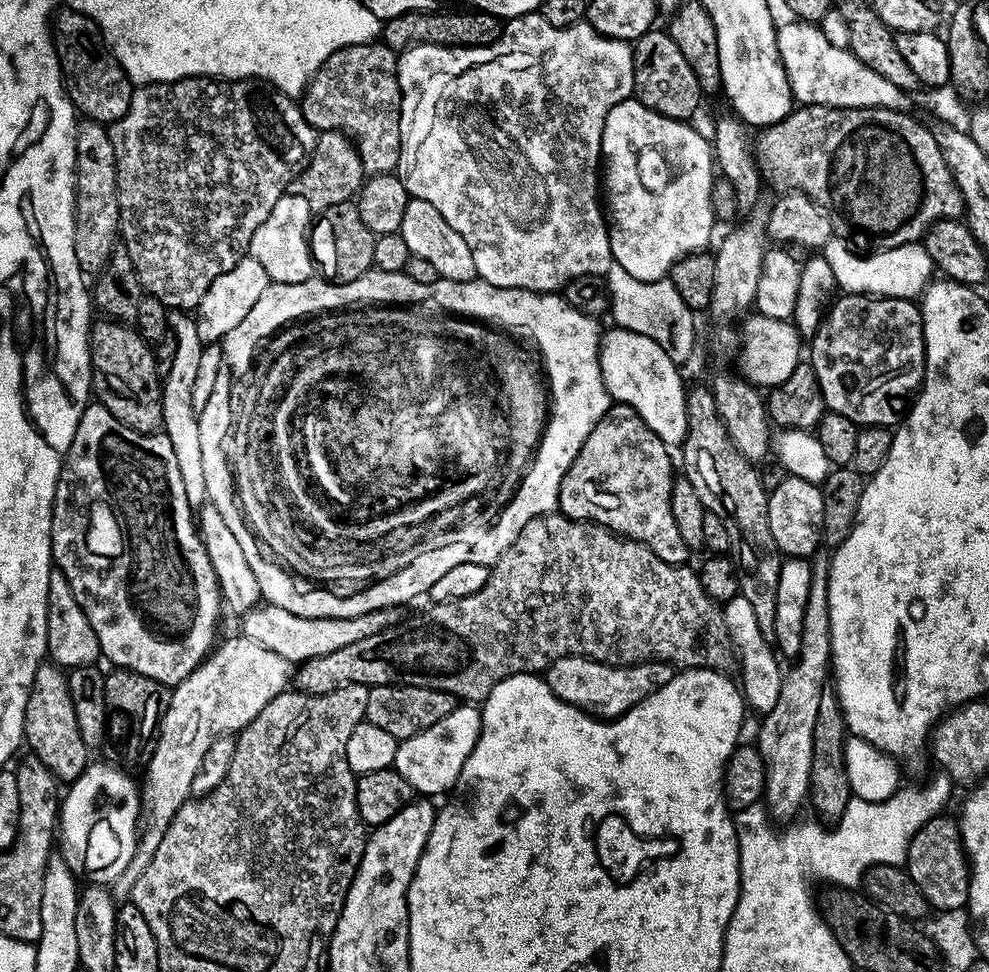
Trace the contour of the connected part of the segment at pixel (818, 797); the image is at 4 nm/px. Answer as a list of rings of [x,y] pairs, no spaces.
[[[831,687],[822,690],[819,699],[819,711],[815,716],[813,734],[813,758],[810,765],[810,776],[807,803],[817,812],[819,819],[824,822],[835,822],[846,810],[846,806],[854,798],[852,787],[846,774],[844,761],[844,742],[849,735],[848,726],[844,722],[842,706]]]

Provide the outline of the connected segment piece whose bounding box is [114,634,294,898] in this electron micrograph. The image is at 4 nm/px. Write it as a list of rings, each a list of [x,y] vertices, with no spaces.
[[[237,634],[219,648],[220,645],[181,684],[171,689],[172,697],[169,700],[167,697],[166,707],[158,720],[158,731],[154,736],[156,749],[148,760],[148,773],[144,776],[144,784],[142,780],[142,820],[148,825],[145,828],[143,825],[139,833],[136,853],[130,866],[126,866],[126,870],[114,882],[117,897],[131,897],[134,882],[142,876],[142,870],[146,870],[150,858],[154,858],[154,850],[158,850],[158,842],[162,842],[162,834],[167,830],[168,824],[193,795],[194,774],[198,774],[198,766],[202,766],[206,750],[210,750],[210,746],[218,737],[239,733],[240,729],[246,727],[278,693],[285,691],[293,679],[294,668],[289,661],[274,654],[274,650],[266,650],[266,646],[258,646],[258,642],[254,642],[249,636]]]

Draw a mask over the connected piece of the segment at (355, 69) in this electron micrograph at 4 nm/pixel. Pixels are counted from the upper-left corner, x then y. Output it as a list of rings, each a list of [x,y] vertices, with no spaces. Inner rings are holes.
[[[373,42],[370,44],[355,44],[349,48],[338,50],[334,54],[330,54],[330,58],[319,70],[312,76],[311,82],[304,90],[304,95],[299,101],[300,109],[304,112],[306,122],[310,122],[312,127],[320,132],[343,132],[346,136],[351,136],[356,148],[360,151],[360,161],[364,167],[365,173],[373,176],[380,176],[384,172],[392,172],[396,167],[398,158],[400,157],[400,137],[402,135],[402,120],[400,124],[400,87],[402,81],[398,75],[398,56],[393,52],[387,44],[383,42]]]

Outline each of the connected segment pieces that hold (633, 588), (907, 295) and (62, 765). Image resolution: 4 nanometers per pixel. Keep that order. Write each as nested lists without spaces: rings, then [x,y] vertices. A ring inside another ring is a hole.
[[[559,511],[548,512],[545,516],[535,516],[522,526],[518,538],[505,552],[498,557],[496,563],[491,565],[491,576],[484,586],[476,594],[470,594],[458,601],[450,601],[443,605],[444,617],[439,620],[436,616],[428,616],[425,620],[412,620],[409,624],[397,623],[390,628],[383,628],[378,634],[370,634],[370,638],[362,638],[358,642],[350,642],[350,646],[342,646],[342,650],[334,650],[330,654],[315,656],[303,661],[295,673],[294,680],[299,691],[306,692],[310,696],[321,696],[330,694],[347,684],[366,684],[369,688],[382,686],[383,684],[409,684],[410,686],[426,686],[434,690],[442,690],[456,697],[460,702],[483,702],[507,676],[514,674],[540,674],[547,669],[549,664],[558,662],[558,658],[567,656],[586,656],[589,658],[600,658],[615,646],[619,640],[639,642],[636,652],[637,657],[645,659],[661,660],[670,663],[674,668],[683,670],[686,668],[709,668],[715,672],[731,673],[737,667],[738,657],[736,649],[732,646],[732,639],[726,630],[724,614],[719,603],[708,596],[703,589],[699,575],[691,567],[678,564],[667,564],[662,562],[647,548],[636,540],[629,540],[623,536],[617,536],[609,528],[601,528],[599,524],[585,522],[582,520],[571,520],[569,516]]]
[[[839,238],[829,240],[822,249],[826,262],[830,262],[830,270],[834,270],[837,285],[848,294],[867,294],[873,298],[898,296],[901,300],[912,300],[919,297],[933,279],[934,265],[923,243],[903,244],[873,253],[873,256],[859,256],[848,249],[846,241]]]
[[[42,662],[34,674],[24,711],[23,743],[32,747],[29,748],[31,755],[38,757],[60,782],[76,780],[90,763],[90,749],[82,742],[82,734],[78,734],[78,718],[74,718],[68,678],[59,664]]]

